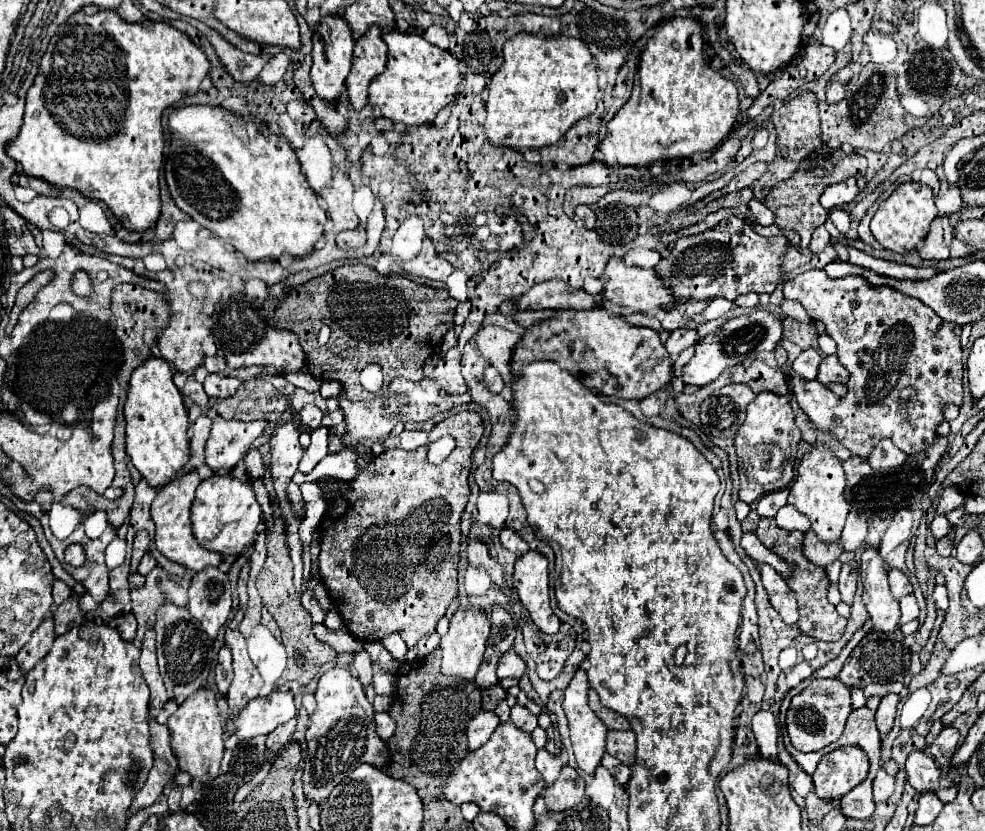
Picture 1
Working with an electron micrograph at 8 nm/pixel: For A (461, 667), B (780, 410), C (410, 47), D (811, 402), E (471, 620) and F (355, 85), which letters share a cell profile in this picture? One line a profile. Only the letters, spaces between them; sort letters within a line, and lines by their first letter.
A E
B
C
D
F

